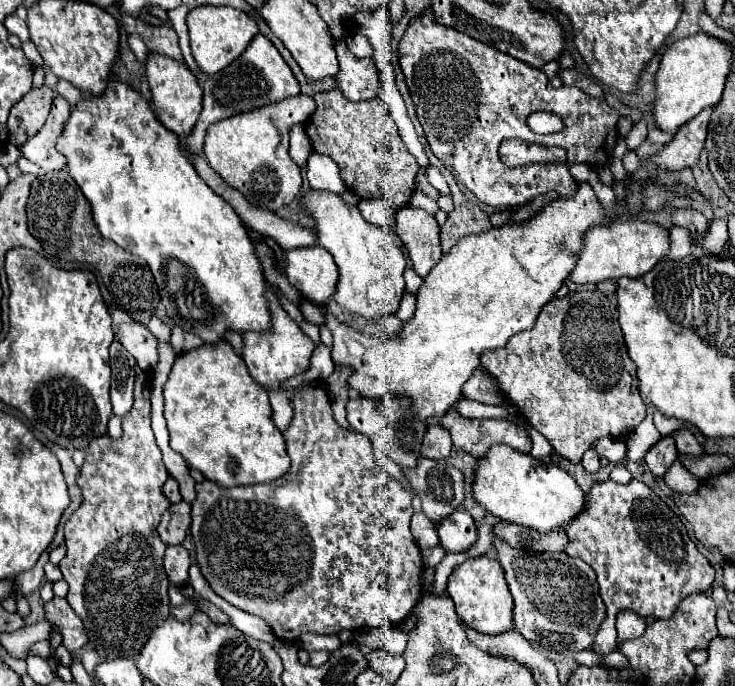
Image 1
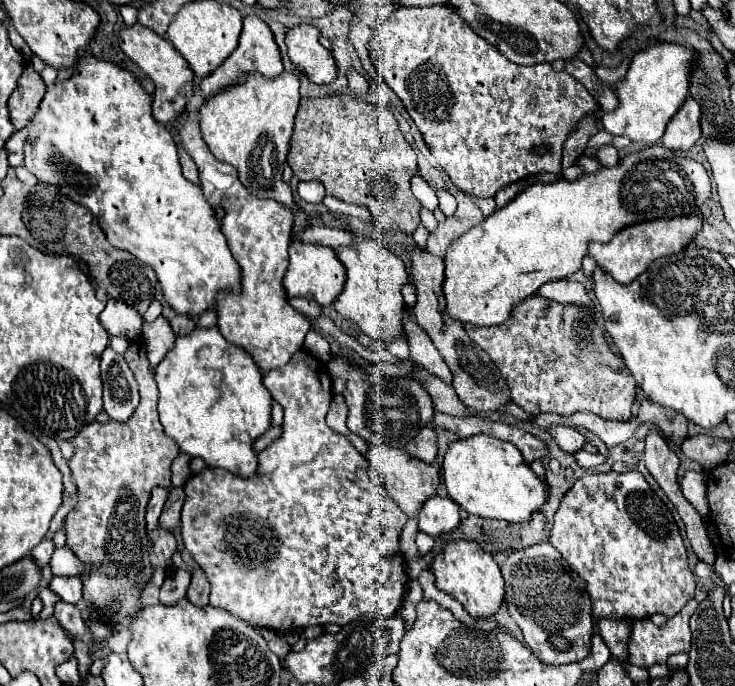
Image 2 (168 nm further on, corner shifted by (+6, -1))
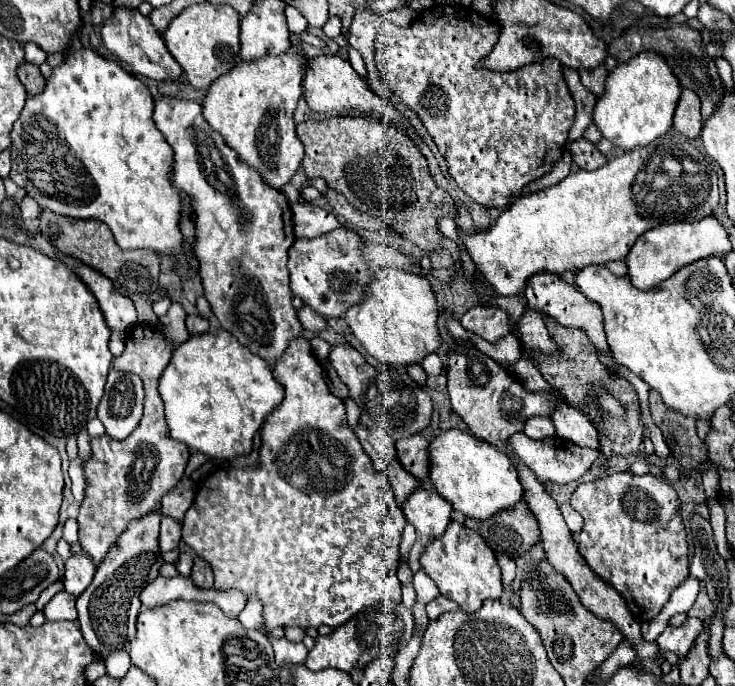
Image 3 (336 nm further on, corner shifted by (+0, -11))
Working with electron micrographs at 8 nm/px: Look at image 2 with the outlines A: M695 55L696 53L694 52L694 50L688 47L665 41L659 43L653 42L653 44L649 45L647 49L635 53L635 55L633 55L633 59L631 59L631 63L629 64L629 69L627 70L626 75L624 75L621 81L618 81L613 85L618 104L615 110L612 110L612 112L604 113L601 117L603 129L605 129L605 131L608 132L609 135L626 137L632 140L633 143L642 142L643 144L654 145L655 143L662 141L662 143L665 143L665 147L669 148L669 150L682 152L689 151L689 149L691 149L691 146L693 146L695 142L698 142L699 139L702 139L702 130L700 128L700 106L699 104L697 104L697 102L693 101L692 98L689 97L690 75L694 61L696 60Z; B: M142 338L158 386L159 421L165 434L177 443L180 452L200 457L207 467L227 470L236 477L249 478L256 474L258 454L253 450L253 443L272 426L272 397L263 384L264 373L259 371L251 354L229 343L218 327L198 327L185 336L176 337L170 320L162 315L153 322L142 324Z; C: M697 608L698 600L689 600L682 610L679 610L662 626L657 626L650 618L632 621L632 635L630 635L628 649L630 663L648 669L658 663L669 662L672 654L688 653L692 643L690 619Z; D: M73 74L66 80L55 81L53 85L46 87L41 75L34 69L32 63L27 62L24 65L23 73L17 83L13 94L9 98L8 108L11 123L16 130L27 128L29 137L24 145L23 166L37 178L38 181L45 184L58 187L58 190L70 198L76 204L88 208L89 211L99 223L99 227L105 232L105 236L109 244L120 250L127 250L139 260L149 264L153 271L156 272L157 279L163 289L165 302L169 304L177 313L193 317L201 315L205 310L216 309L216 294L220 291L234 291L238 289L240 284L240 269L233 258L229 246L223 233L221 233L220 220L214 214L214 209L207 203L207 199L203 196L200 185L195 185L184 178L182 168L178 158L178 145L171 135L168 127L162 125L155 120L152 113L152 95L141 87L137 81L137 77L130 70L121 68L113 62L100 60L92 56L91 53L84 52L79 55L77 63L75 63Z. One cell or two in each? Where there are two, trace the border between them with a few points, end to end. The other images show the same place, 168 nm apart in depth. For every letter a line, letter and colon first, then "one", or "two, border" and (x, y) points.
A: two, border (688, 97), (668, 120), (661, 137), (662, 140)
B: two, border (176, 337), (172, 347), (154, 366), (154, 369)
C: one
D: two, border (46, 87), (35, 113), (26, 126)

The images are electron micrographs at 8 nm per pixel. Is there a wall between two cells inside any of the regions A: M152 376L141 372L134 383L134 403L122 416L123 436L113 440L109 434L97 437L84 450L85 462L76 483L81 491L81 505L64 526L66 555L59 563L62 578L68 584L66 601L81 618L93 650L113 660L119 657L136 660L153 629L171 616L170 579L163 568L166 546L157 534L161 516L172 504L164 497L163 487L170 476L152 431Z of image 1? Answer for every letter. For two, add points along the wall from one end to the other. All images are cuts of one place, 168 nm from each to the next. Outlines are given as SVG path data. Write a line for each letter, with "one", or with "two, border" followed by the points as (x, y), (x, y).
A: one

